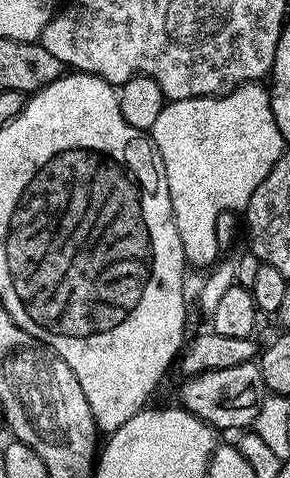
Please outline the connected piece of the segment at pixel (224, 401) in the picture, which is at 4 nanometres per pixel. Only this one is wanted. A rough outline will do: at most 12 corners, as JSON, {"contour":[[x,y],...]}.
{"contour":[[260,364],[200,373],[180,404],[218,431],[252,426],[267,396]]}

